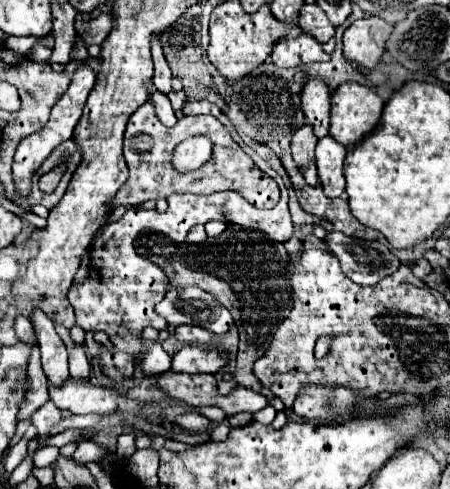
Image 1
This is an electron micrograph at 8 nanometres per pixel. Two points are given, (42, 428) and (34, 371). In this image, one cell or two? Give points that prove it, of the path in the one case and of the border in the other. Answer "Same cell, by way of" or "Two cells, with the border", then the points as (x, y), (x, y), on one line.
Two cells, with the border (30, 418), (35, 410), (38, 410), (50, 399)

